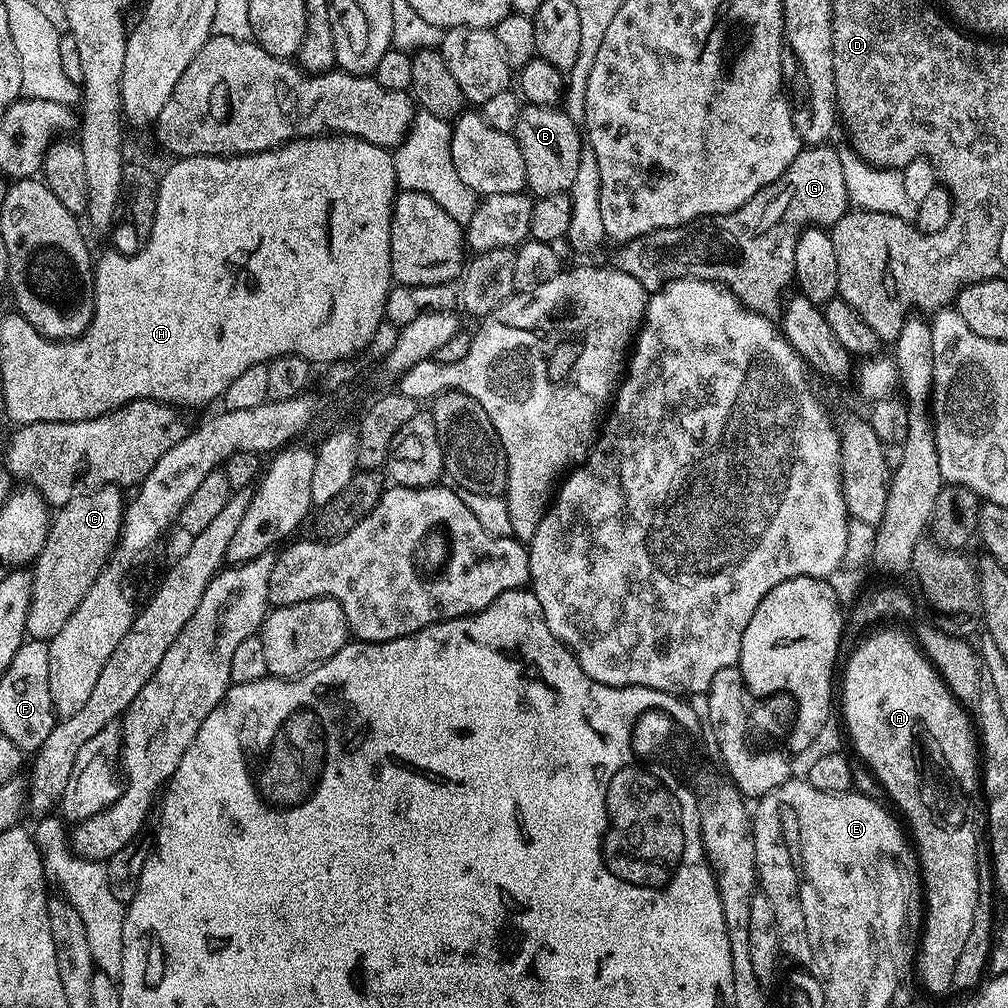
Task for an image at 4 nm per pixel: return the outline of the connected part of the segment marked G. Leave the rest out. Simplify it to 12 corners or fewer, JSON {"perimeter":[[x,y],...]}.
{"perimeter":[[805,147],[736,212],[619,245],[645,290],[709,280],[779,317],[805,228],[850,210]]}

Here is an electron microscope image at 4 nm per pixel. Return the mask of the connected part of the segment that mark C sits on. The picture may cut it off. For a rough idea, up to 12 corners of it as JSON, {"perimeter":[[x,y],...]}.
{"perimeter":[[125,497],[57,509],[32,566],[27,635],[65,625],[119,543]]}

